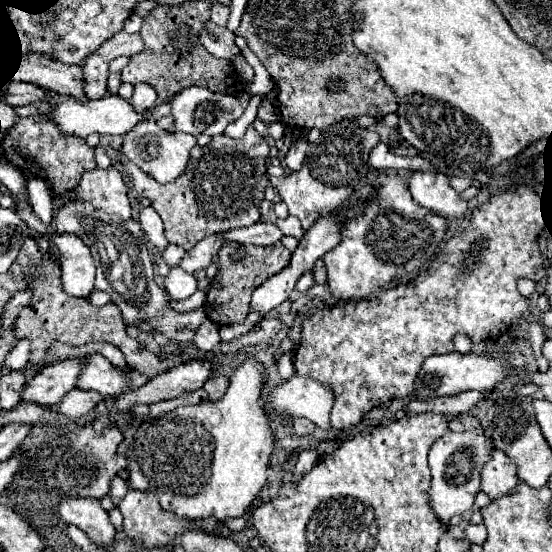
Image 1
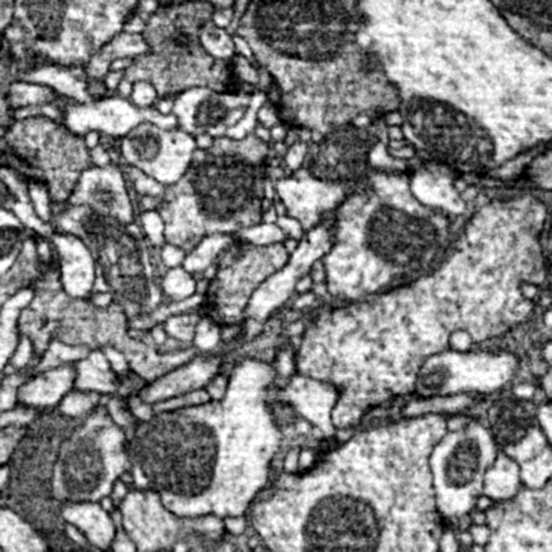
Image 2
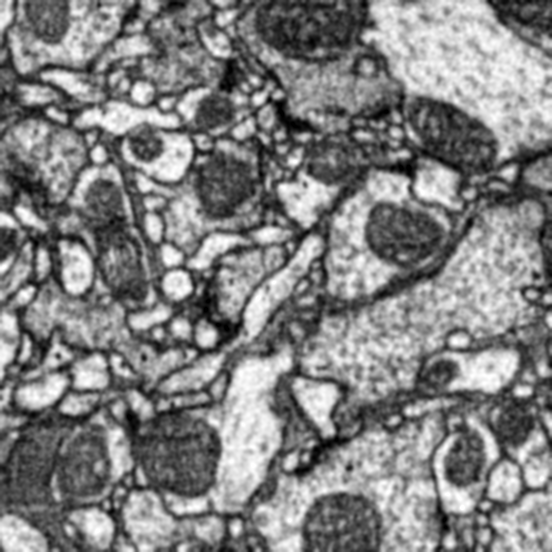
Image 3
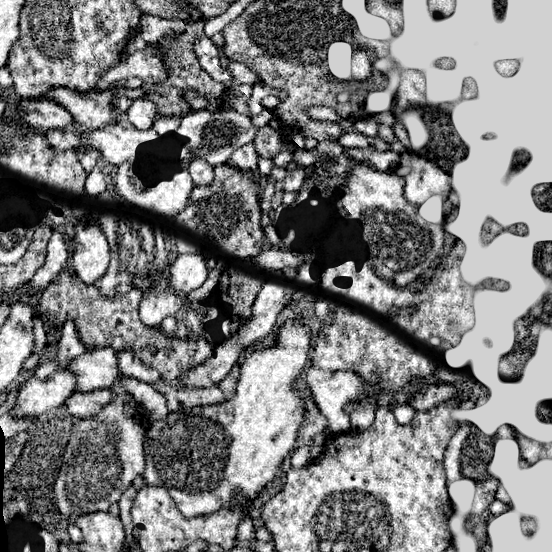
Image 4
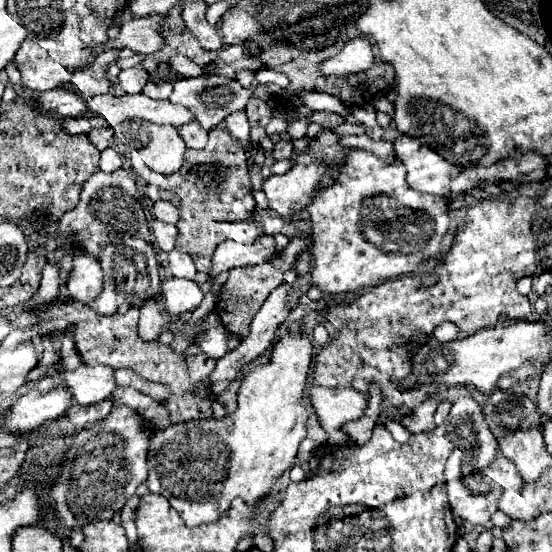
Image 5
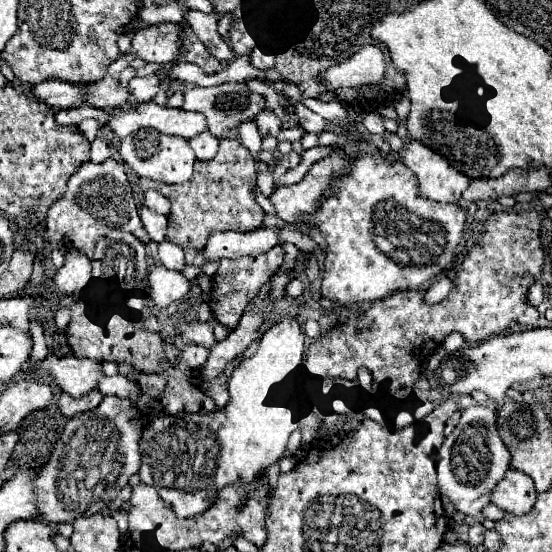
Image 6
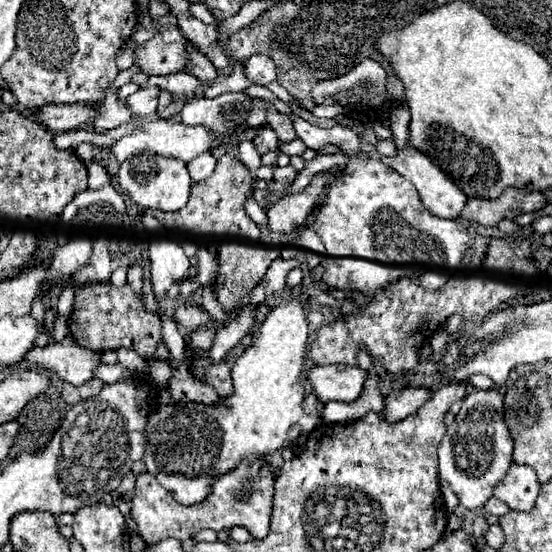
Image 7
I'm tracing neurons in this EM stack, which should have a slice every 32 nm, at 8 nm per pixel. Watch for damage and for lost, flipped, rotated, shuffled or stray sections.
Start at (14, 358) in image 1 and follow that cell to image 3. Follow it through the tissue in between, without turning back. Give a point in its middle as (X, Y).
(27, 348)

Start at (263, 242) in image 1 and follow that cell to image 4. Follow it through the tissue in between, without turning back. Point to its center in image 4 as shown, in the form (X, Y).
(271, 260)

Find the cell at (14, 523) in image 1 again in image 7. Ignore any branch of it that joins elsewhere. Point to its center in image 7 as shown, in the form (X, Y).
(36, 534)

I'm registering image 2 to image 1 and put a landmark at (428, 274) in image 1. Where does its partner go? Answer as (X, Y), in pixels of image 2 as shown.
(428, 274)

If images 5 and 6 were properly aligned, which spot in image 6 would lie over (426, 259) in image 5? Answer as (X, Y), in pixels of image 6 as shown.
(436, 268)

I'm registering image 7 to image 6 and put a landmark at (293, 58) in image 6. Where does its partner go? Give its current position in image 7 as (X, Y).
(291, 71)

